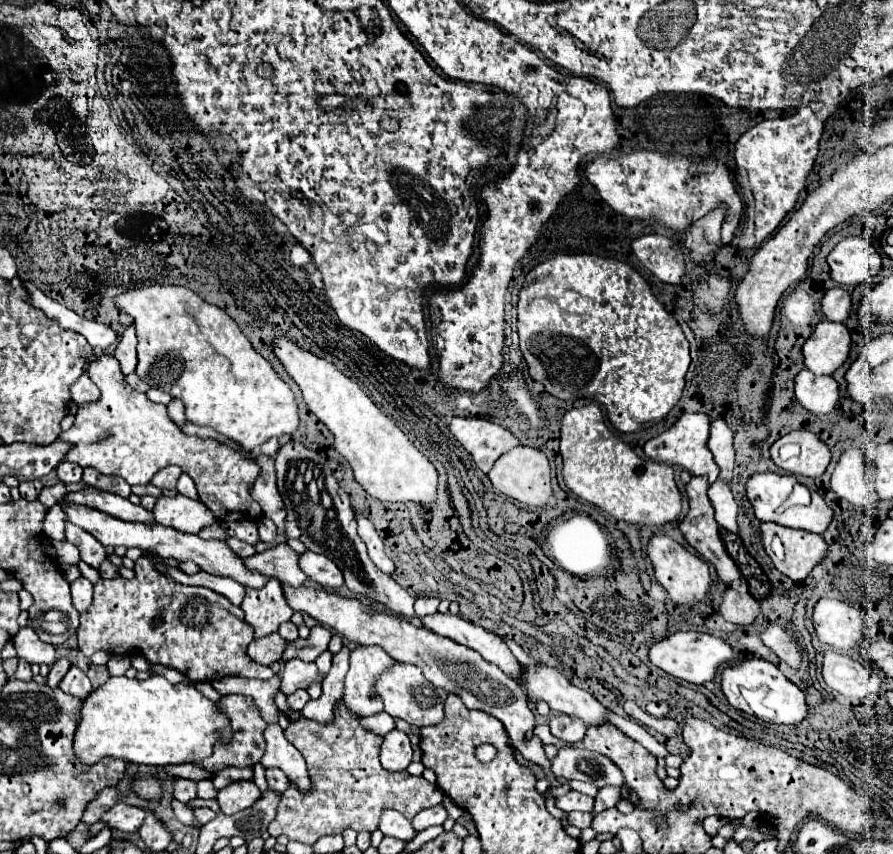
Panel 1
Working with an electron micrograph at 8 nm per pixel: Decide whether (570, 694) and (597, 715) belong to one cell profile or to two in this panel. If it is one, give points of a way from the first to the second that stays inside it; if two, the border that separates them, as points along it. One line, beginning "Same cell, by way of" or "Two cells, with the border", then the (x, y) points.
Same cell, by way of (584, 708)

